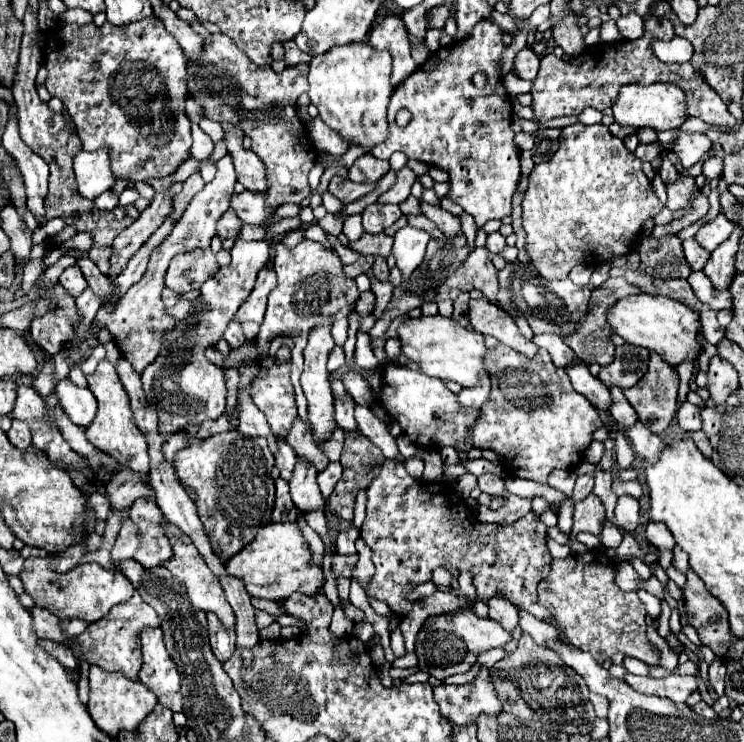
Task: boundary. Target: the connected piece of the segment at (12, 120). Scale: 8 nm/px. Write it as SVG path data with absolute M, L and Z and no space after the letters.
M11 105L9 111L9 123L3 133L1 145L9 151L9 155L15 159L23 179L25 179L25 191L27 191L27 207L33 211L33 215L39 215L43 211L43 201L47 195L47 177L49 167L35 155L19 137L19 125L17 125L17 105Z

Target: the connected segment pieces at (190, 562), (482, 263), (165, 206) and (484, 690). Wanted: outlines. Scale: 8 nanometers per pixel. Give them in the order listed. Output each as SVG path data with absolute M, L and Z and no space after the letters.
M163 517L163 521L161 521L161 529L167 533L169 543L171 543L171 549L173 549L171 559L167 559L167 561L163 563L163 567L167 567L167 569L173 573L173 577L177 577L177 579L181 579L181 581L185 583L187 593L189 593L191 601L195 603L195 607L199 607L201 611L213 611L213 613L223 621L225 627L233 627L233 625L235 625L235 615L231 613L231 605L227 603L227 599L225 599L225 595L223 595L223 589L221 589L221 583L219 583L219 579L211 573L211 569L207 567L203 555L195 549L195 545L191 543L191 539L189 539L187 535L183 535L183 533L181 533L173 523L169 523L165 517Z
M477 247L471 251L469 259L449 275L439 287L435 287L435 297L433 301L443 301L443 299L457 299L465 291L481 291L491 303L495 303L495 291L499 291L499 281L497 281L497 269L487 257L485 247Z
M169 191L157 193L153 197L153 203L139 215L139 219L115 237L113 253L111 253L111 267L107 273L109 279L115 279L121 275L121 271L127 267L127 261L161 227L161 223L171 213L171 209L173 207L171 207L171 199L169 199Z
M487 667L479 669L477 681L435 687L435 701L441 707L441 715L453 723L475 723L479 713L497 715L501 711L501 701Z

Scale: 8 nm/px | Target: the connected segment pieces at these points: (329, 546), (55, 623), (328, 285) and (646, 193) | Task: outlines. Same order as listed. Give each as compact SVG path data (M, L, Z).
M316 510L305 514L307 524L315 530L325 544L326 551L334 552L335 546L328 536L327 521L324 510Z
M33 607L29 609L31 617L33 617L33 631L37 633L37 637L47 637L47 639L53 639L53 641L59 641L63 645L67 645L67 637L63 637L61 629L59 629L59 619L49 613L47 609L39 609L39 607Z
M303 239L295 247L287 247L285 243L275 245L275 257L273 257L273 269L277 273L279 285L271 293L271 299L267 303L267 313L265 321L261 325L261 331L257 335L257 345L261 353L267 351L269 339L273 333L285 333L287 339L293 341L291 349L291 379L295 387L295 397L297 397L297 409L299 417L307 423L307 403L303 389L299 385L299 375L303 371L303 347L307 345L307 337L313 327L321 325L333 325L337 319L347 319L361 295L357 289L355 279L347 279L343 273L343 263L339 255L325 247L323 243Z
M575 123L561 129L559 149L549 161L535 165L529 175L529 189L523 197L523 229L527 233L525 251L535 269L545 279L567 279L577 263L603 265L613 257L627 255L635 249L643 223L661 213L663 203L651 189L649 179L641 169L641 161L613 137L601 123L583 125Z

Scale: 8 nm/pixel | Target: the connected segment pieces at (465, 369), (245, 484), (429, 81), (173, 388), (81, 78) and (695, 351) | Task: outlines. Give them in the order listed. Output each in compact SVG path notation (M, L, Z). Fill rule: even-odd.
M441 315L435 317L403 317L401 325L397 329L399 343L401 343L401 355L399 363L409 365L415 363L421 373L429 377L437 377L441 381L455 381L461 387L473 387L479 379L479 371L483 369L483 355L485 355L485 343L483 335L475 331L467 331L465 327L459 327L455 319L447 319Z
M229 431L221 435L211 435L207 439L197 439L189 437L189 445L181 451L175 453L173 457L173 467L179 477L179 481L193 489L195 493L195 507L199 513L199 519L205 527L205 533L211 541L213 553L223 559L221 563L227 563L237 551L243 549L253 537L255 529L261 525L267 525L271 521L271 507L273 507L273 497L275 497L275 483L271 477L273 469L273 453L267 447L267 441L263 437L249 437L239 431ZM225 485L231 485L233 491L225 491Z
M483 19L465 39L435 51L395 89L389 105L391 139L371 151L379 159L389 159L391 153L403 151L409 159L449 171L451 191L447 197L461 205L475 219L477 227L483 227L491 219L511 215L511 197L521 177L519 149L513 143L515 133L511 129L513 107L499 75L495 75L497 59L505 49L501 33L497 23ZM477 71L487 75L483 89L473 85ZM401 109L411 113L407 127L395 123L395 113Z
M237 239L231 249L231 265L221 267L215 277L207 279L199 297L193 301L193 311L187 319L179 321L163 339L159 357L143 371L143 389L147 391L147 401L159 411L159 429L165 435L177 433L187 425L199 425L205 419L217 419L225 411L225 369L217 367L205 357L207 349L215 349L223 339L227 323L235 317L237 309L247 301L257 273L269 261L267 241L243 241Z
M147 17L141 21L135 21L131 25L123 25L123 27L115 27L111 23L105 23L103 27L95 27L93 23L77 27L75 23L59 23L55 29L51 29L47 33L47 41L45 41L45 65L47 65L47 81L45 87L49 89L49 93L53 97L59 97L63 101L63 105L69 111L69 117L73 119L75 127L77 127L77 135L83 143L83 149L87 152L97 151L101 147L109 147L111 149L111 169L115 173L117 179L129 179L131 183L135 181L145 181L149 177L167 177L173 175L177 171L177 167L187 161L187 157L191 155L191 121L185 115L185 101L187 101L187 55L183 53L183 49L179 47L179 43L165 31L163 23L157 17Z
M647 293L633 295L627 299L621 299L621 303L615 303L609 313L609 323L617 335L621 335L627 343L647 347L649 351L661 355L671 367L677 367L683 361L697 361L701 343L697 339L701 331L701 319L699 315L689 309L687 305L669 299L669 297L653 297Z

